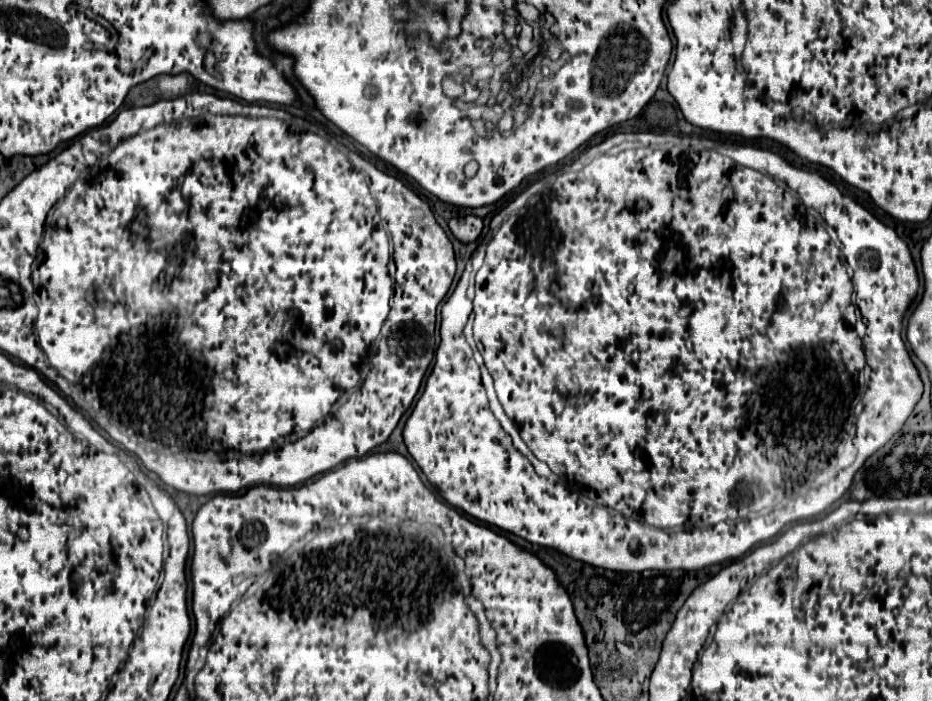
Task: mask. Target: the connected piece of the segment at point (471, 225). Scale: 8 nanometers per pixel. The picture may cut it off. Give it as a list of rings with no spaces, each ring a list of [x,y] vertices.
[[[465,216],[465,218],[453,218],[449,220],[449,230],[453,232],[453,236],[463,242],[475,242],[483,230],[483,220],[477,216]]]

